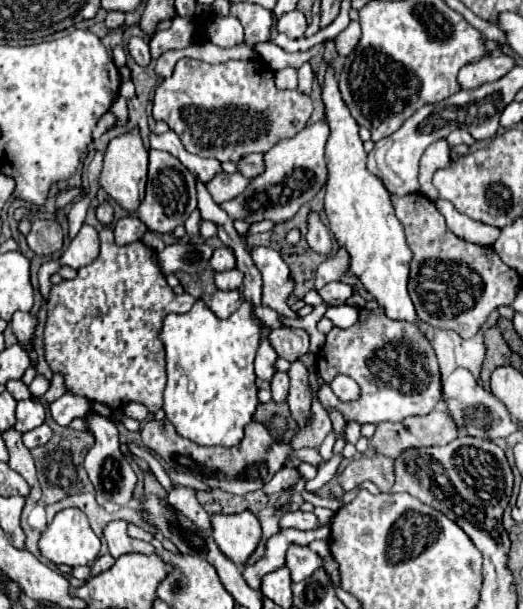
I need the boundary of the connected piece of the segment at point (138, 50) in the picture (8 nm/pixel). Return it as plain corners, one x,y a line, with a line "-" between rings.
133,36
127,44
127,52
133,56
133,60
139,64
139,66
149,66
151,58
149,58
149,44
145,38
137,38

